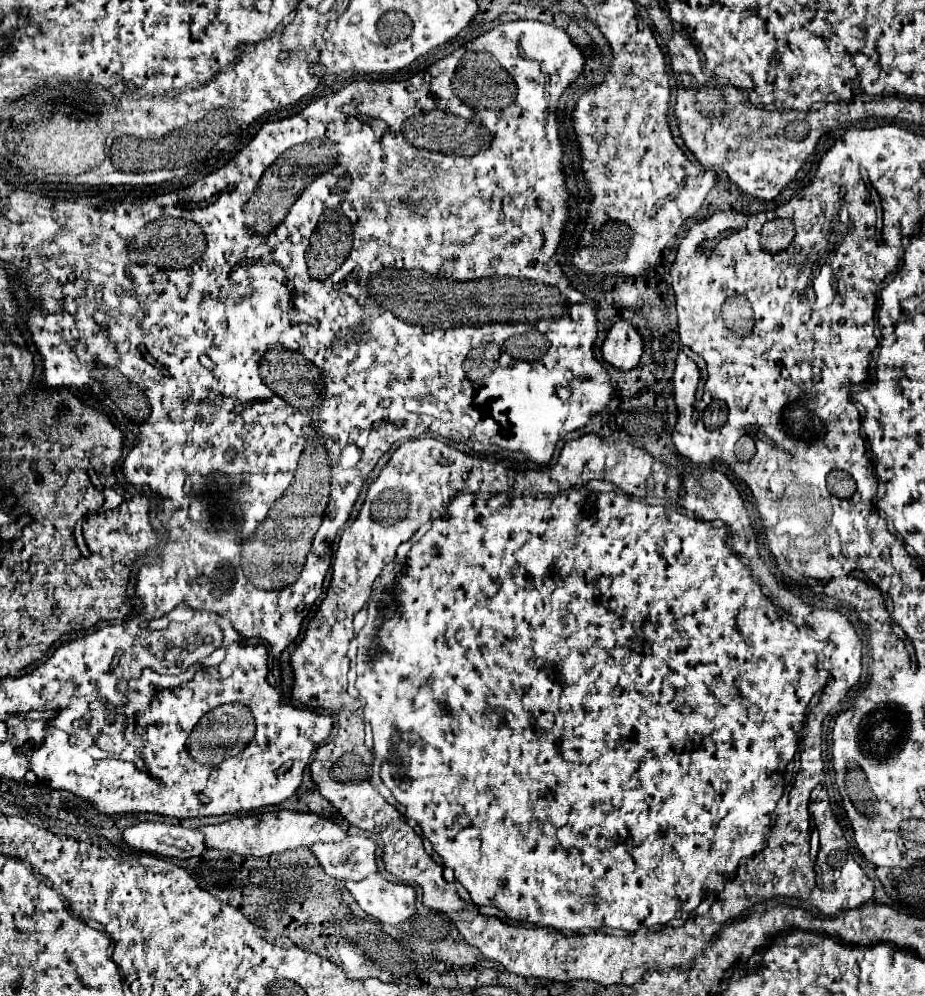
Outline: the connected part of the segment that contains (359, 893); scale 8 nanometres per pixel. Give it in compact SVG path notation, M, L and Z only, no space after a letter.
M381 873L363 881L347 881L345 889L365 913L383 923L401 923L415 913L415 889L407 883L391 883Z

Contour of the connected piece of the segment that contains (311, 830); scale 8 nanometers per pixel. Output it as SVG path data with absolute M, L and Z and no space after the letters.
M269 811L263 815L243 815L243 817L231 817L217 825L203 825L199 831L205 835L205 845L215 847L221 851L237 853L237 855L255 855L265 857L271 853L281 853L287 849L297 847L311 847L313 843L337 843L345 839L345 833L339 829L337 823L333 823L327 817L315 815L315 813L299 813L299 811Z

